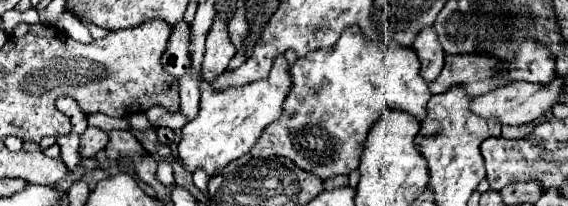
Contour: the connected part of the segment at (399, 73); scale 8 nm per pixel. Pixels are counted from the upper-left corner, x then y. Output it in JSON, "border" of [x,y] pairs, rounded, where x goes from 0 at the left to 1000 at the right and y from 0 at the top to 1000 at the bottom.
{"border":[[[609,136],[599,194],[585,233],[546,252],[539,282],[521,291],[511,340],[514,359],[514,437],[504,466],[504,505],[496,515],[496,563],[472,602],[468,641],[444,718],[447,767],[475,767],[500,757],[511,767],[525,816],[539,816],[539,835],[560,854],[567,883],[599,845],[616,845],[634,796],[634,748],[655,602],[673,583],[673,544],[708,534],[725,553],[736,592],[750,573],[750,495],[757,485],[754,408],[739,369],[739,291],[725,233],[669,233],[665,214],[648,214],[637,184],[634,136]]]}

